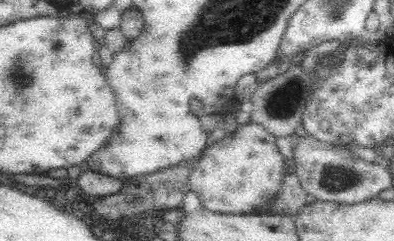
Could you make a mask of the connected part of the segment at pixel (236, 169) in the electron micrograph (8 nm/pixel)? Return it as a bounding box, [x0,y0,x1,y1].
[189,122,284,214]

